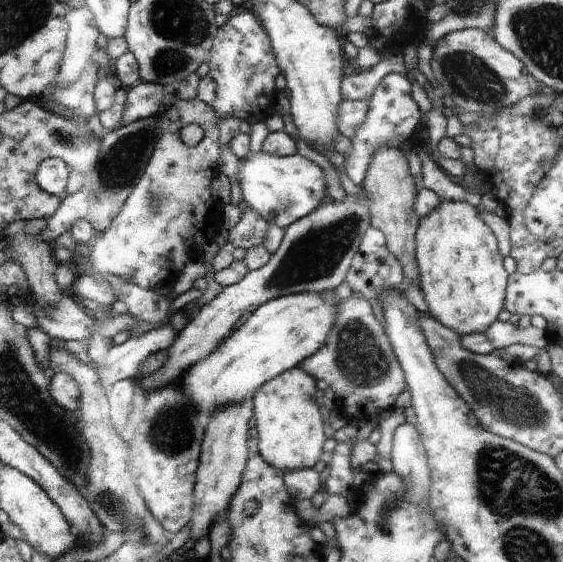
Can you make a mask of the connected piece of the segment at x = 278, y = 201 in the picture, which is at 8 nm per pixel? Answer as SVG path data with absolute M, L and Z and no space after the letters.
M265 151L250 152L247 159L241 159L238 178L248 206L255 209L269 225L279 229L287 229L294 221L309 215L329 198L323 169L298 153L277 156Z

